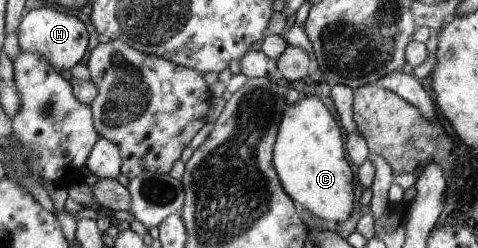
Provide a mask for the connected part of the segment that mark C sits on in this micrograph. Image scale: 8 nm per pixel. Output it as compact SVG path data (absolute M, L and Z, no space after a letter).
M302 95L294 104L284 104L272 164L282 189L298 206L331 226L350 218L357 185L346 160L342 130L321 98Z

